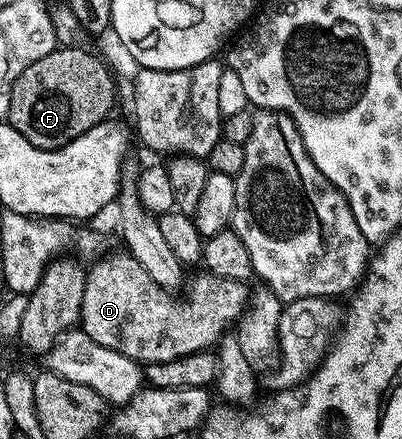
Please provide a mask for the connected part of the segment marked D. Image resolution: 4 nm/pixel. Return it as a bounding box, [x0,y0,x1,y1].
[81,250,249,365]

